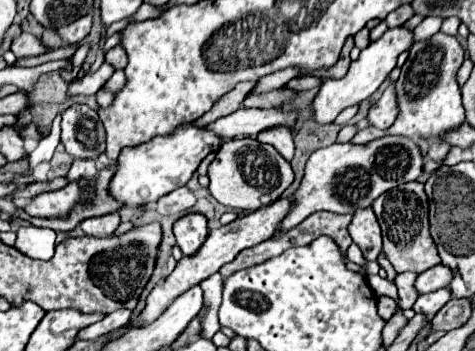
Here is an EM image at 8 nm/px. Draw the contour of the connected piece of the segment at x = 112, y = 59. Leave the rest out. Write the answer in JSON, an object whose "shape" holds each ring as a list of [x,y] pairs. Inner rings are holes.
{"shape":[[[120,44],[114,46],[112,50],[106,52],[106,62],[110,62],[114,68],[124,68],[126,62],[128,62],[128,58],[126,58],[126,50],[124,50]]]}

